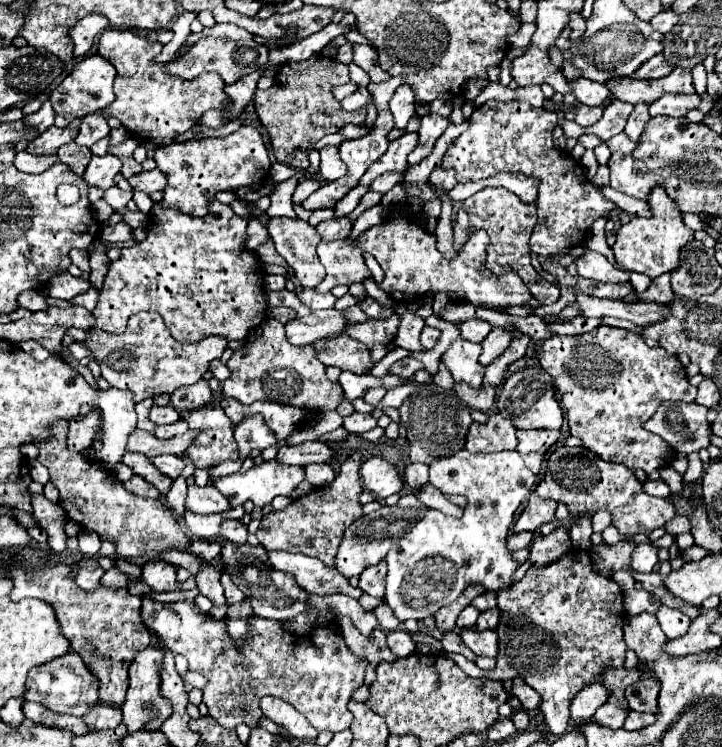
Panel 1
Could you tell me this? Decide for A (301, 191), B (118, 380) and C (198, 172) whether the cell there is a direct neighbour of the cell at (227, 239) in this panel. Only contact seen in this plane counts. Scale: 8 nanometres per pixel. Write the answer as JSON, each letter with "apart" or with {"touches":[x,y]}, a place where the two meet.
{"A":"apart","B":{"touches":[165,326]},"C":{"touches":[186,212]}}

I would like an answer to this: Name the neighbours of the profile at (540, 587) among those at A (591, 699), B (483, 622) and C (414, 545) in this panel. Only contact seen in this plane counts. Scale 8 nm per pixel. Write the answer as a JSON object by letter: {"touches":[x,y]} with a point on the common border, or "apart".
{"A":{"touches":[573,697]},"B":{"touches":[499,618]},"C":{"touches":[506,587]}}

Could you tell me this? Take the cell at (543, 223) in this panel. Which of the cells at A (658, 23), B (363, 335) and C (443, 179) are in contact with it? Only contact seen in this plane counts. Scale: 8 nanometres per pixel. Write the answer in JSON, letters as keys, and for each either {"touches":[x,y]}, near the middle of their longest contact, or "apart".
{"A":"apart","B":"apart","C":{"touches":[453,170]}}

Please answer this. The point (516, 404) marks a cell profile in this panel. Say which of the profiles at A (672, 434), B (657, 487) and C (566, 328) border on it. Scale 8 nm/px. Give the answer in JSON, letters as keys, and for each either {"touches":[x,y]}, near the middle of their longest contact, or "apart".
{"A":"apart","B":"apart","C":"apart"}

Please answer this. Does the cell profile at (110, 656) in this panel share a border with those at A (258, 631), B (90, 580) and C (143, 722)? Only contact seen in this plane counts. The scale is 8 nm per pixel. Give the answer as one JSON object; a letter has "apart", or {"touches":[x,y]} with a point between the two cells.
{"A":{"touches":[140,614]},"B":{"touches":[84,588]},"C":{"touches":[128,673]}}

